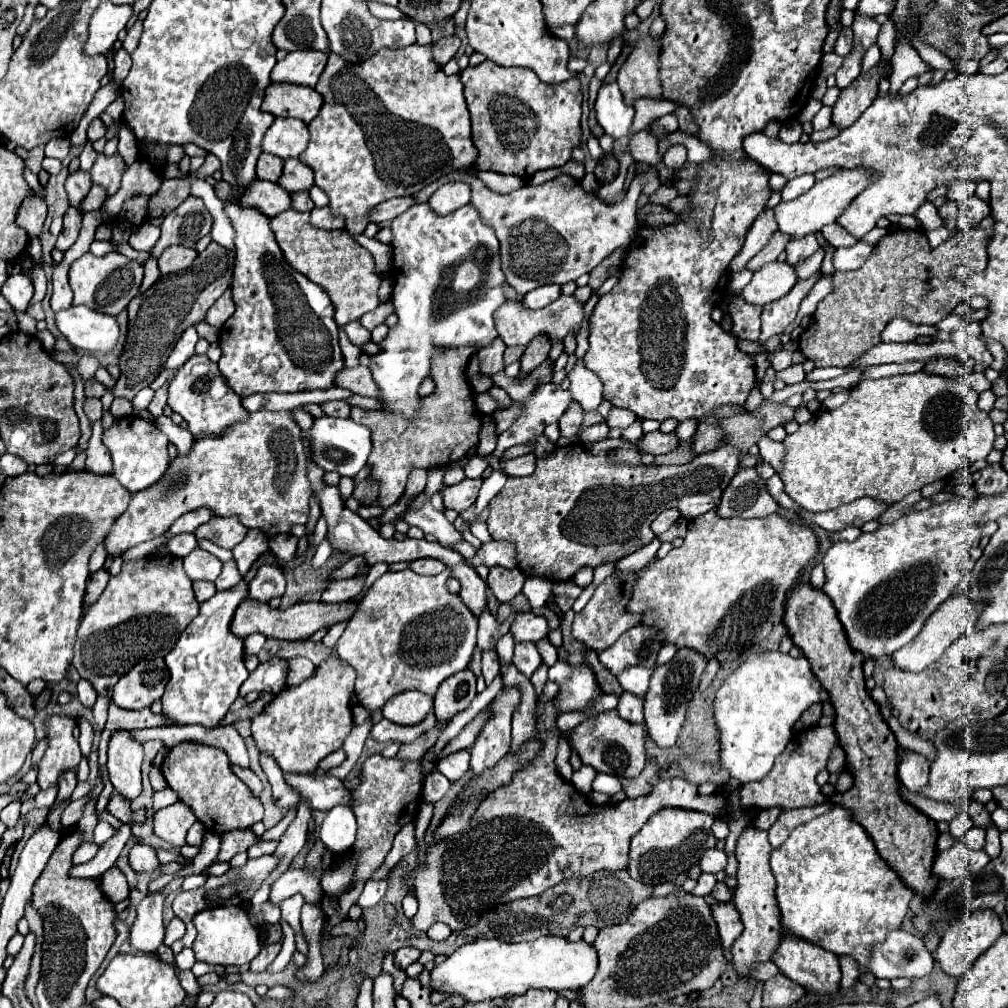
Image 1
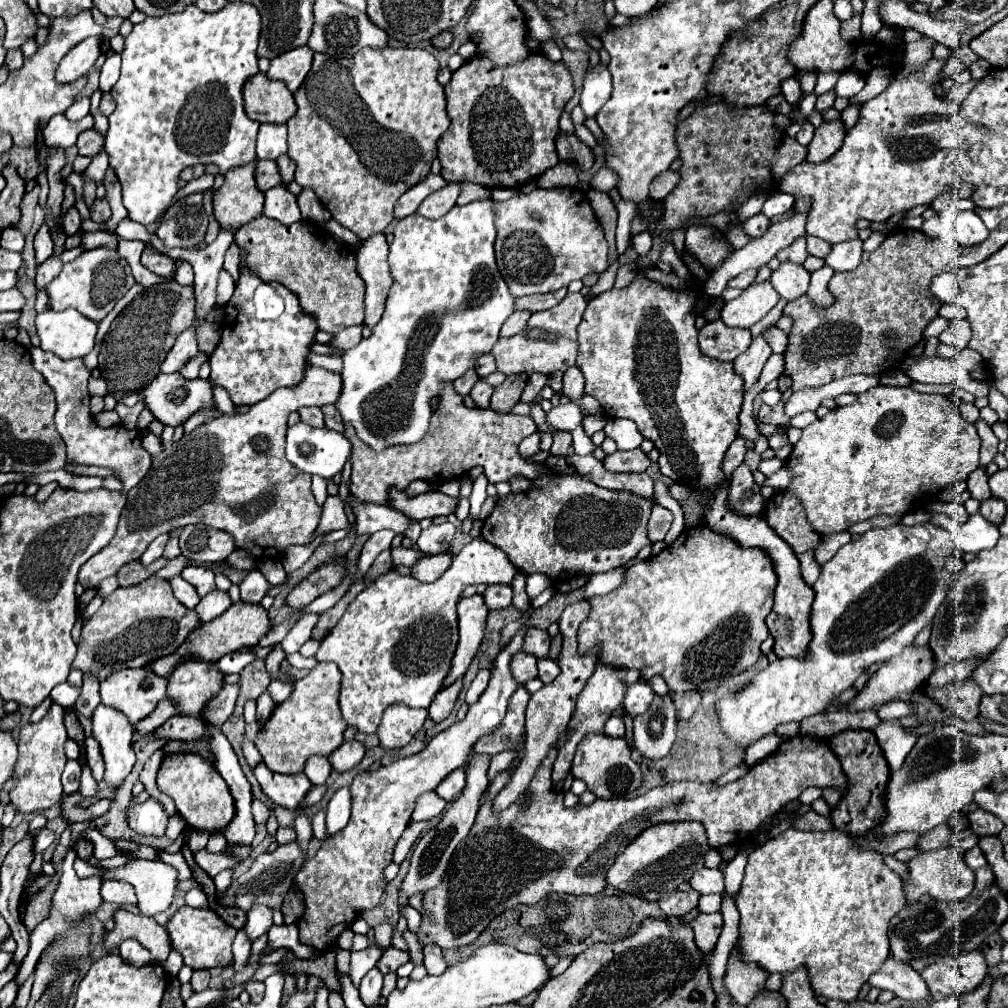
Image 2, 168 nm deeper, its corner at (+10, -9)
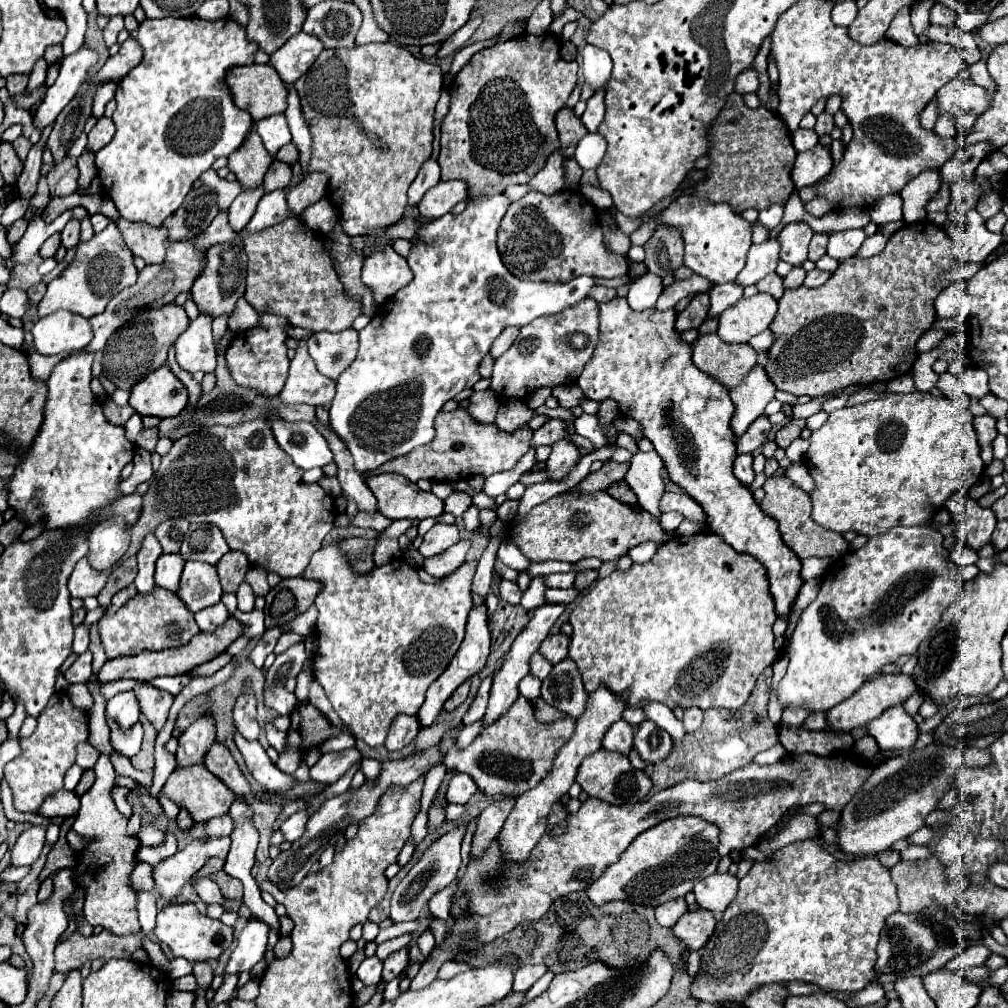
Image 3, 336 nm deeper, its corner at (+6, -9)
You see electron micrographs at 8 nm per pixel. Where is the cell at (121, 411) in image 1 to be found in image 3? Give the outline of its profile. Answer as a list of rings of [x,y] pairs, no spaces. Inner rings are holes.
[[[108,399],[108,401],[104,403],[104,415],[106,415],[106,419],[108,419],[110,423],[114,423],[114,425],[124,425],[124,423],[130,419],[132,413],[134,413],[132,407],[118,407],[112,399]]]

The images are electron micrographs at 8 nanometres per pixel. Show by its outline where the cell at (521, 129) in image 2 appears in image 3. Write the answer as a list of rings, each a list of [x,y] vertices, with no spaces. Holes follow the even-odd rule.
[[[546,31],[544,35],[522,33],[510,41],[478,51],[454,77],[450,87],[450,109],[442,119],[440,157],[442,181],[462,179],[470,187],[470,201],[482,195],[498,195],[508,185],[528,183],[560,147],[556,131],[556,113],[566,105],[576,87],[576,61],[564,61],[560,43]]]

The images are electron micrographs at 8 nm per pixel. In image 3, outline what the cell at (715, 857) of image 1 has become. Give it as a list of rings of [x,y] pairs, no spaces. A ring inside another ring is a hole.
[[[714,873],[694,885],[696,901],[714,913],[722,913],[732,903],[732,897],[736,897],[736,891],[738,879],[730,873]]]

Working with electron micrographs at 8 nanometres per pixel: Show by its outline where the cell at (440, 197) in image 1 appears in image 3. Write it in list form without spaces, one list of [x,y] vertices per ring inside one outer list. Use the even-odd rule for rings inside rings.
[[[442,181],[422,197],[422,201],[418,203],[418,211],[424,219],[438,219],[450,213],[456,203],[468,201],[468,197],[470,189],[464,181]]]

